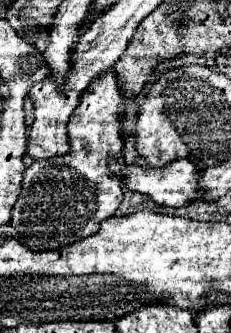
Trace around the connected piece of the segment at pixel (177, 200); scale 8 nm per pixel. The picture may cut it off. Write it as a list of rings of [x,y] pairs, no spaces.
[[[187,158],[175,160],[169,166],[165,166],[163,170],[161,168],[149,168],[149,166],[147,168],[143,168],[143,166],[127,166],[127,164],[111,160],[109,162],[109,170],[113,174],[121,174],[129,190],[147,194],[151,200],[155,200],[157,204],[163,204],[163,206],[181,208],[181,206],[187,206],[193,200],[201,198],[201,194],[199,194],[199,176],[201,176],[201,170],[191,160],[187,160]]]

